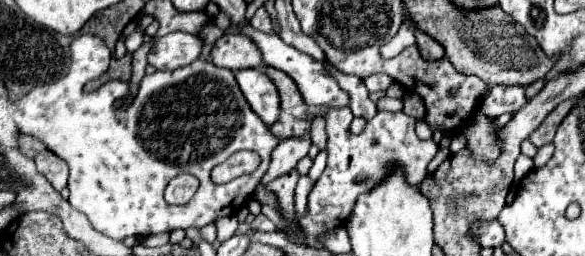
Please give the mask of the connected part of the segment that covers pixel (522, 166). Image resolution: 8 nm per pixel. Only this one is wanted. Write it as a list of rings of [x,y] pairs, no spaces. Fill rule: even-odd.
[[[520,155],[518,159],[516,159],[516,165],[514,165],[514,181],[518,183],[518,181],[522,181],[522,177],[524,175],[528,175],[530,171],[534,169],[534,163],[532,163],[532,159],[530,157],[526,157],[526,155]]]

